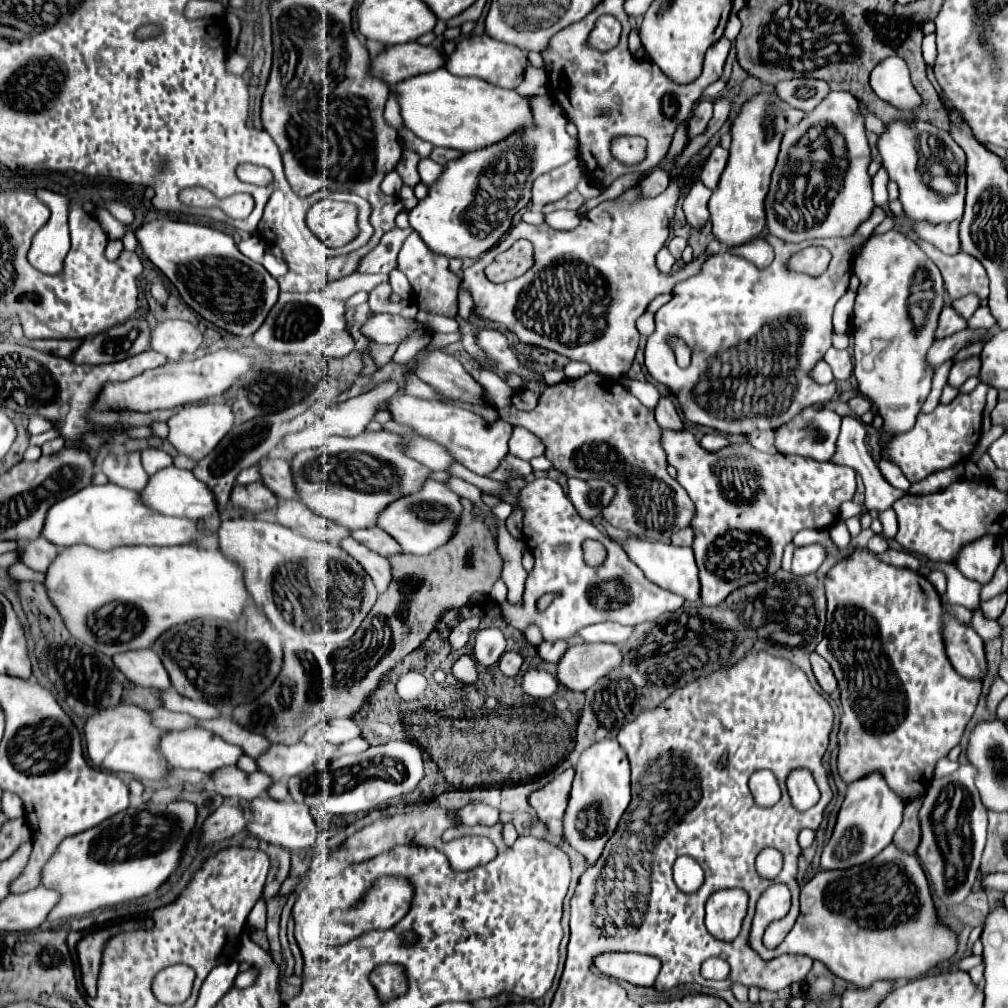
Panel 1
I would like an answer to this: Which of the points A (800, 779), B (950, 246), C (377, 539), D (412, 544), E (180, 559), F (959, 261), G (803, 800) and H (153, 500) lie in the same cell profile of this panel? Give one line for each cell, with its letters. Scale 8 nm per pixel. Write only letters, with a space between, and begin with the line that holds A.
A G
B
C
D
E
F
H

